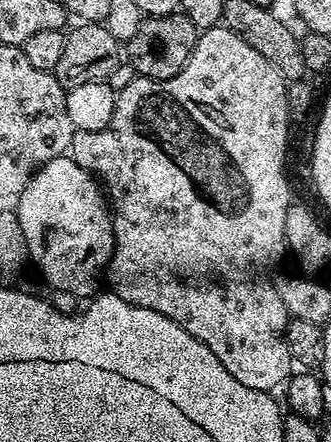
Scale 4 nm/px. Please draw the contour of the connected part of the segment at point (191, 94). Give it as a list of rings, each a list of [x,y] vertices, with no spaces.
[[[225,26],[207,28],[199,35],[196,46],[180,74],[163,81],[135,75],[134,80],[128,82],[128,86],[124,86],[124,90],[115,95],[112,122],[108,122],[104,130],[75,131],[68,153],[70,159],[75,160],[85,172],[93,174],[101,181],[109,207],[112,209],[114,252],[108,265],[109,291],[115,292],[132,306],[156,310],[156,314],[172,318],[172,322],[188,330],[192,338],[200,338],[200,342],[204,342],[204,346],[208,346],[208,350],[216,354],[220,366],[224,366],[224,370],[228,370],[228,374],[232,374],[236,382],[243,386],[252,386],[252,390],[261,392],[274,390],[274,387],[278,383],[281,385],[292,372],[292,361],[286,341],[286,326],[292,317],[288,314],[284,302],[278,297],[275,281],[270,281],[270,271],[281,262],[282,255],[285,257],[288,252],[284,218],[288,214],[292,196],[290,180],[286,177],[286,143],[290,140],[292,121],[286,101],[287,87],[287,81],[283,79],[276,66],[272,66],[271,62],[259,51],[254,50],[243,37]]]

